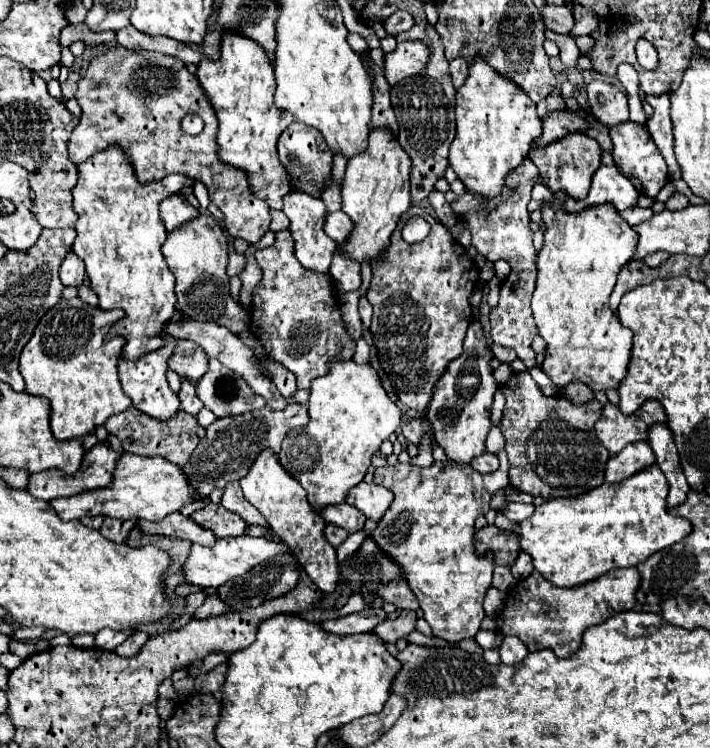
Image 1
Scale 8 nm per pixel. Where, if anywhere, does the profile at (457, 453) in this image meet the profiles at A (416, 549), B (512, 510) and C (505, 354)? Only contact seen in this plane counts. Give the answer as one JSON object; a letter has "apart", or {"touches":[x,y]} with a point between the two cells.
{"A":{"touches":[458,462]},"B":"apart","C":{"touches":[490,350]}}

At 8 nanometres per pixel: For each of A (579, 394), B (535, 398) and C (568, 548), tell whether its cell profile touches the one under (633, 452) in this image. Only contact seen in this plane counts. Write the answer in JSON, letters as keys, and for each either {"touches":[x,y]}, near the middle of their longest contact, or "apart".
{"A":"apart","B":{"touches":[604,469]},"C":{"touches":[630,476]}}

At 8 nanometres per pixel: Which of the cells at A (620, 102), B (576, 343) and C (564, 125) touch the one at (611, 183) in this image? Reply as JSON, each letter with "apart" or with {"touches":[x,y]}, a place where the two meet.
{"A":"apart","B":{"touches":[587,207]},"C":"apart"}

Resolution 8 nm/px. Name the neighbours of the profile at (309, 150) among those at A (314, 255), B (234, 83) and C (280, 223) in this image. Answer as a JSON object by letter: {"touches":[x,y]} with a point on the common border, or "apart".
{"A":{"touches":[306,193]},"B":{"touches":[279,157]},"C":"apart"}

